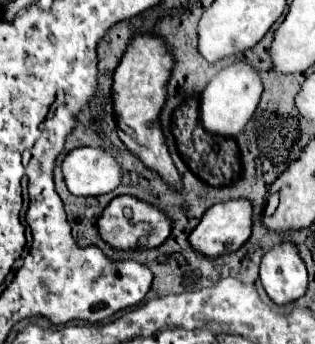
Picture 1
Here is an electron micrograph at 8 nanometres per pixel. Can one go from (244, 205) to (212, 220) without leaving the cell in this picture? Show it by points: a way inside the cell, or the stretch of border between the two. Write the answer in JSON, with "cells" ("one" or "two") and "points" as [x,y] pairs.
{"cells":"one","points":[[226,215]]}

